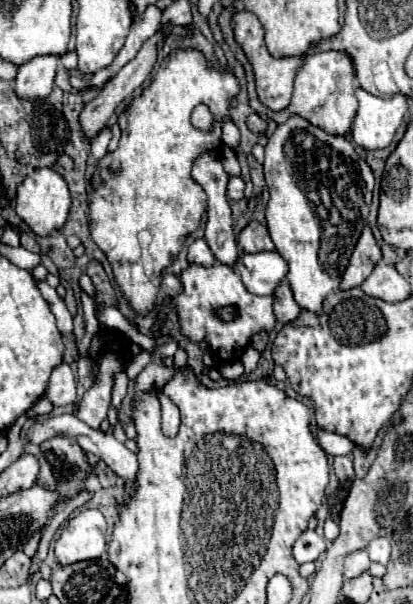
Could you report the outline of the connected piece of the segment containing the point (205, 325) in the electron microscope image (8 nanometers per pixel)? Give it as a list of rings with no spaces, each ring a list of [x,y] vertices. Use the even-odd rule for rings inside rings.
[[[215,263],[211,267],[189,265],[187,269],[181,271],[179,281],[183,285],[183,291],[173,297],[173,307],[179,317],[179,329],[191,343],[207,343],[209,351],[215,357],[219,357],[219,363],[229,365],[229,363],[239,361],[243,355],[239,351],[243,351],[249,345],[255,333],[273,331],[275,327],[275,315],[271,309],[273,297],[271,295],[261,297],[261,295],[249,293],[243,287],[241,277],[233,267],[223,265],[223,263]],[[229,305],[235,307],[235,319],[231,321],[219,319],[215,311]]]

